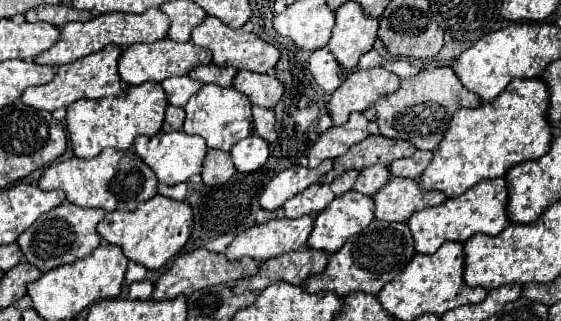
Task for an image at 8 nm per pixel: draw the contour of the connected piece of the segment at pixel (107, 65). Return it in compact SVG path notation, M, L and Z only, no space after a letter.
M106 45L104 49L90 53L86 57L80 57L74 63L60 65L54 73L54 79L42 87L28 87L22 93L22 103L30 105L34 109L42 111L54 111L60 107L68 107L70 103L78 99L102 99L102 97L112 97L120 95L124 91L124 85L118 75L118 57L120 57L120 47L116 45Z

